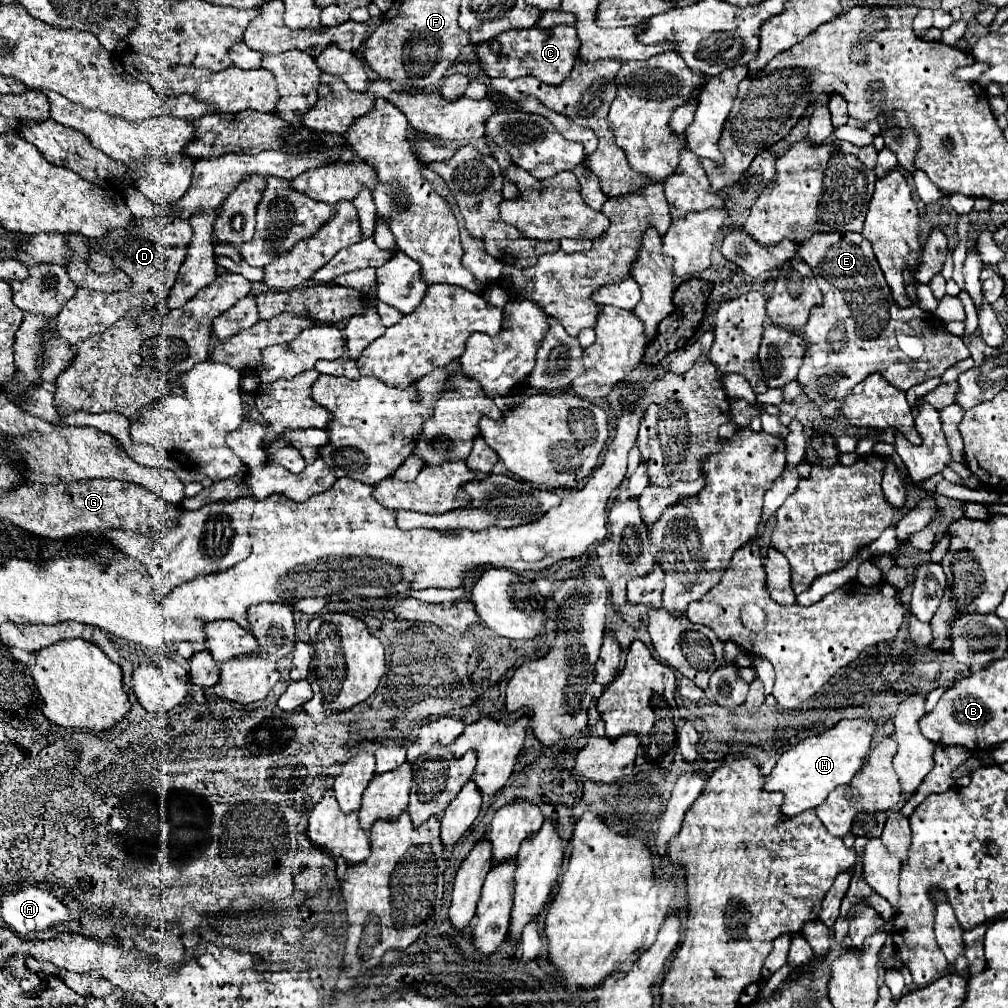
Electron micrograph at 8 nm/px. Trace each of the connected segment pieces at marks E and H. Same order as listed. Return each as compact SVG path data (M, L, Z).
M814 233L812 239L798 245L798 255L810 265L824 295L824 301L818 307L812 307L810 319L804 327L804 335L810 345L800 367L798 381L804 385L804 393L820 407L824 417L840 415L844 395L848 395L850 389L870 373L880 373L894 387L908 391L918 383L940 377L948 367L970 357L964 339L950 333L934 313L924 311L916 301L908 307L900 307L892 299L892 291L872 253L870 241L860 233Z
M842 719L832 729L802 739L792 749L782 753L770 777L766 779L764 789L784 793L782 813L786 817L794 817L806 809L818 807L826 799L826 793L830 793L838 785L846 785L862 769L872 743L874 729L876 721Z

